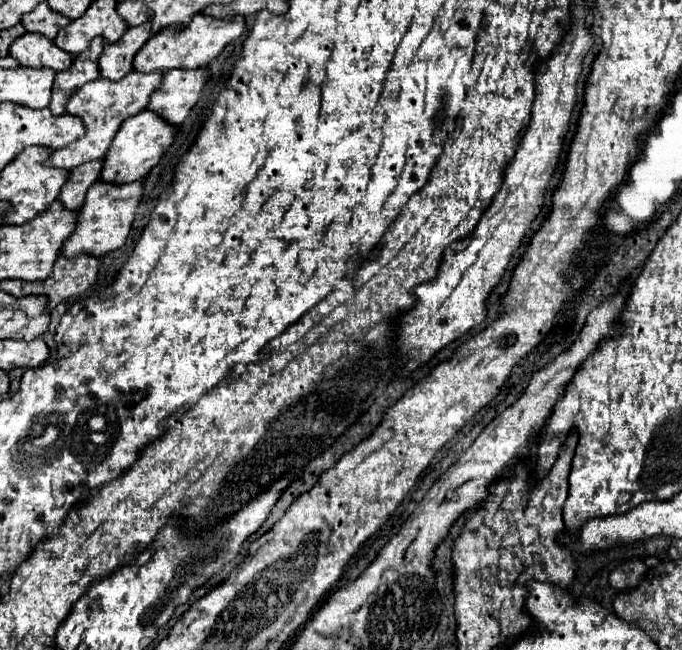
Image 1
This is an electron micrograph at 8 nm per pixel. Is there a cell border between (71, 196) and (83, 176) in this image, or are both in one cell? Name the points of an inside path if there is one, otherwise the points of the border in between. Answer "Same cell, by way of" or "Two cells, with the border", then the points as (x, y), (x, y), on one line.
Same cell, by way of (79, 188)

